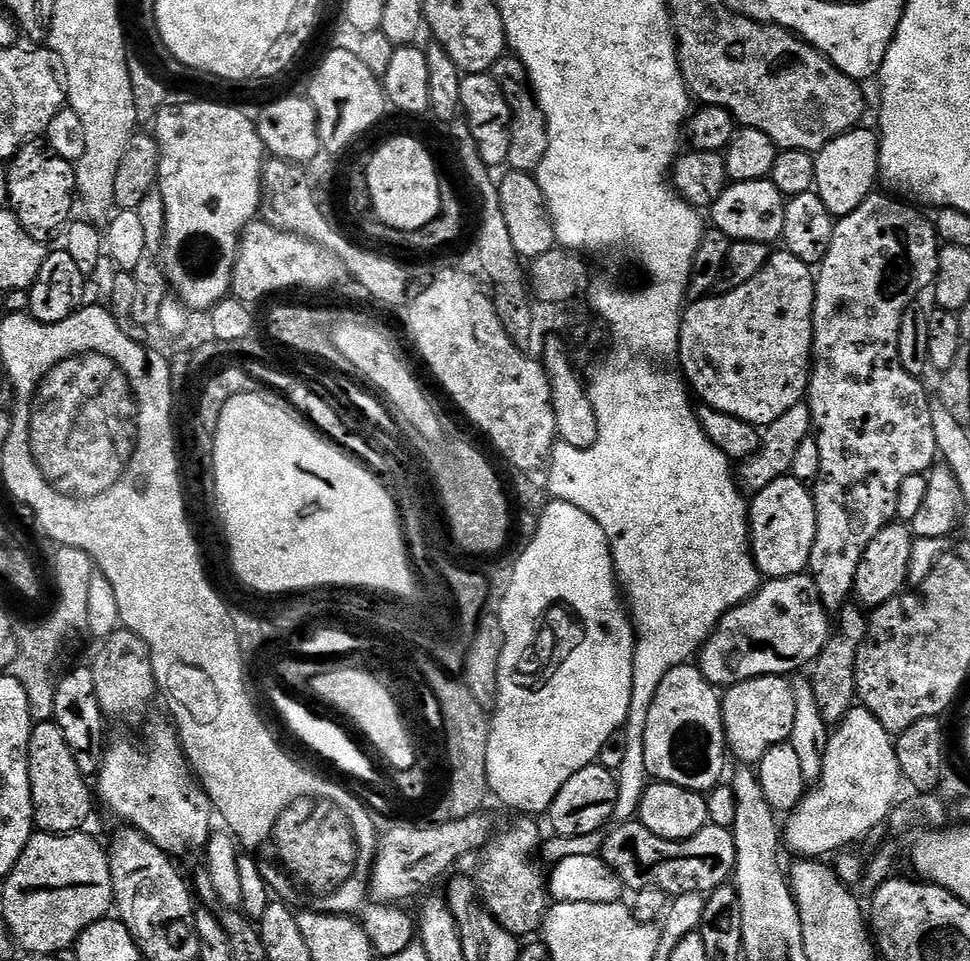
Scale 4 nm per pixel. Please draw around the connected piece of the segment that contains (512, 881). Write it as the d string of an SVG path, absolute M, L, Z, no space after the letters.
M516 818L512 825L483 847L479 853L480 865L474 875L474 888L479 899L484 900L488 912L493 916L495 923L504 931L517 938L528 936L532 931L539 929L542 917L546 911L545 893L542 889L546 884L546 876L540 873L538 865L532 861L532 855L537 855L542 844L540 828L532 818Z

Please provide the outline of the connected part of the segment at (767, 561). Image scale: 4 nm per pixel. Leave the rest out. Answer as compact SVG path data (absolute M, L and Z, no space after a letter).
M789 474L755 493L748 509L748 538L752 561L761 577L781 580L801 575L816 541L816 507L809 485Z

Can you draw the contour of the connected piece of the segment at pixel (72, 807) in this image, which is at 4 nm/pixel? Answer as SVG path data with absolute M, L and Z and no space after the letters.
M55 722L37 723L33 727L28 743L28 773L35 827L53 834L81 831L92 812L94 792L78 770L78 762L74 762L74 754L70 754L70 746L66 746L66 738L62 738L62 730L58 730Z

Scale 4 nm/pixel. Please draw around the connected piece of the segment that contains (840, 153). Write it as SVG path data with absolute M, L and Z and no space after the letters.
M857 126L851 132L844 132L815 153L816 180L814 191L820 196L826 210L832 217L848 216L868 196L873 195L880 175L880 142L875 131Z

